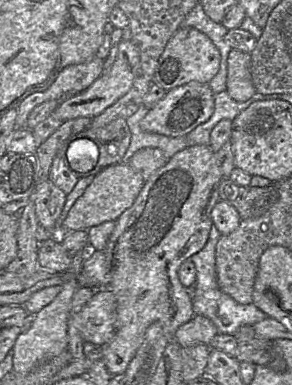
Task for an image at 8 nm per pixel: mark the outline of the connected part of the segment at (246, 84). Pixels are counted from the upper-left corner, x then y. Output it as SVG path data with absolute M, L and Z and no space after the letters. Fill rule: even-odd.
M236 49L229 52L226 92L237 102L247 101L256 93L251 79L250 66L250 54Z

